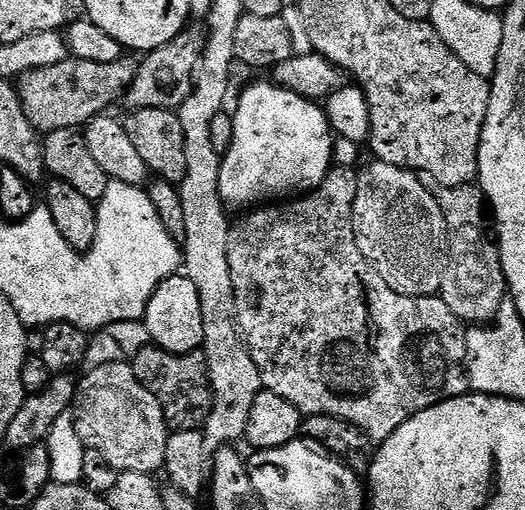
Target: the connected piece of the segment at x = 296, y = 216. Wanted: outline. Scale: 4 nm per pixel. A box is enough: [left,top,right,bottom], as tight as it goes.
[227,164,469,443]

